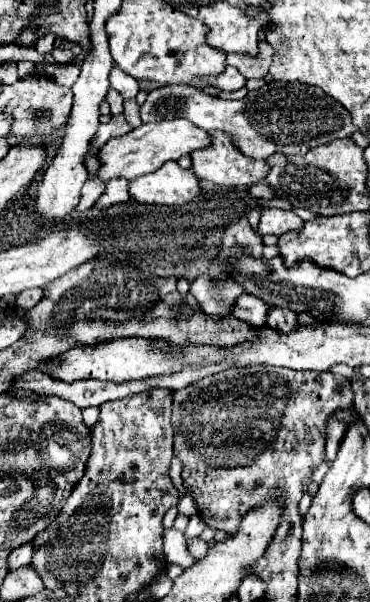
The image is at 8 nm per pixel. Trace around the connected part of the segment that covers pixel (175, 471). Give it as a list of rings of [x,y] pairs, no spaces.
[[[173,456],[171,460],[169,475],[170,478],[172,479],[172,482],[174,483],[174,486],[179,491],[179,501],[180,499],[182,499],[182,497],[184,497],[184,487],[182,483],[181,472],[182,472],[181,461],[176,456]]]

